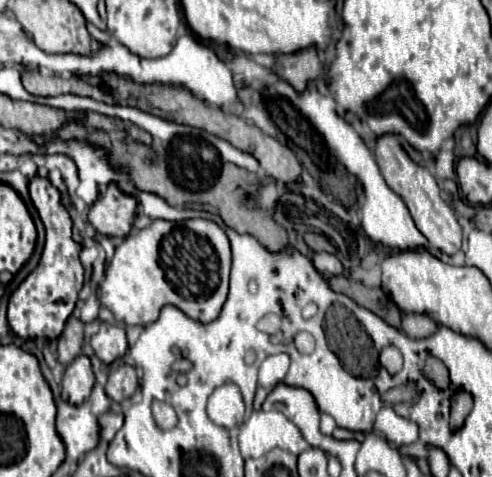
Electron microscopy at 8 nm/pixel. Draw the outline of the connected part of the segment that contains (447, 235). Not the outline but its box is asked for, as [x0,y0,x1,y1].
[374,134,462,254]

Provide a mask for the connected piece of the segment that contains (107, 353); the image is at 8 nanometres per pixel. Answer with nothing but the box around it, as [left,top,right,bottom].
[90,322,128,364]

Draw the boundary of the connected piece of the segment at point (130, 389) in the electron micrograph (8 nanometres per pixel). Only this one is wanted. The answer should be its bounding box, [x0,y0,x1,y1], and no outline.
[106,364,138,402]

